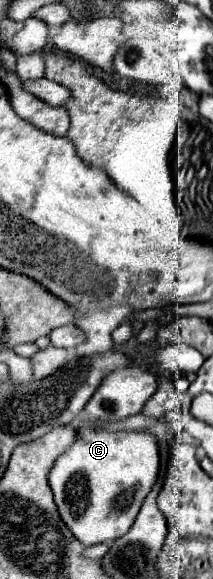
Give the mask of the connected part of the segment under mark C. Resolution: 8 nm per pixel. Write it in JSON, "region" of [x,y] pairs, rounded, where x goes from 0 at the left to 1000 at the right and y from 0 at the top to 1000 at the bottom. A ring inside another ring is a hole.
{"region":[[[357,729],[347,767],[263,791],[235,812],[254,867],[310,908],[394,940],[554,933],[638,898],[685,853],[714,846],[751,812],[742,756],[695,746],[488,743]]]}

